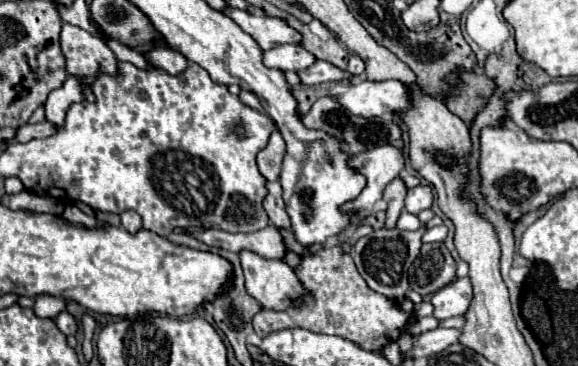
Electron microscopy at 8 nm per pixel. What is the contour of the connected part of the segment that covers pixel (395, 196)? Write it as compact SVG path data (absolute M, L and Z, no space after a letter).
M400 177L392 179L392 181L386 185L386 189L384 189L384 199L386 199L386 203L388 203L386 227L390 227L390 229L396 227L396 219L398 219L398 215L400 215L402 209L404 209L406 191L408 191L408 187L406 187L406 183L404 183Z

